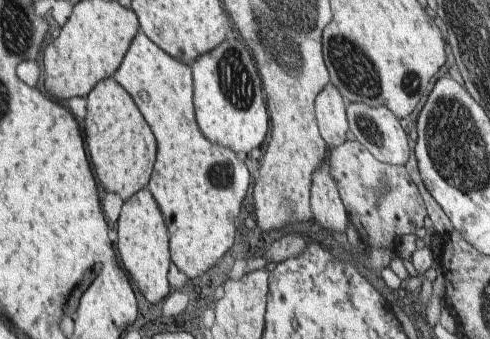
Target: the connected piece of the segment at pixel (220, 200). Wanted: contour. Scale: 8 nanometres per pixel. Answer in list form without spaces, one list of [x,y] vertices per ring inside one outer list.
[[[140,32],[137,43],[128,50],[120,69],[113,75],[135,100],[137,107],[144,114],[144,118],[155,132],[159,153],[156,155],[155,171],[148,183],[149,191],[156,198],[165,219],[167,220],[169,235],[171,236],[171,258],[177,269],[193,280],[199,273],[211,269],[217,259],[227,254],[231,245],[235,243],[235,221],[241,211],[241,203],[249,189],[249,171],[243,161],[239,161],[236,151],[221,144],[213,143],[195,123],[196,111],[193,111],[193,83],[189,65],[173,59],[164,48],[157,47],[148,35]]]

